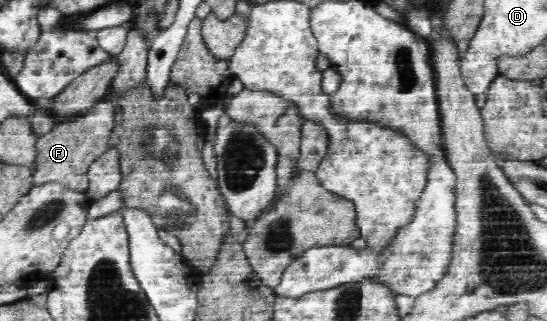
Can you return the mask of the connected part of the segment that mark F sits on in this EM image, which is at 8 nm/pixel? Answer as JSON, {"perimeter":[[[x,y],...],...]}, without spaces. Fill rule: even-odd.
{"perimeter":[[[103,100],[89,108],[85,114],[69,121],[60,121],[51,132],[40,136],[35,144],[37,160],[32,172],[32,186],[57,182],[69,190],[85,191],[89,186],[88,171],[91,164],[109,149],[109,138],[114,127],[114,109]]]}

